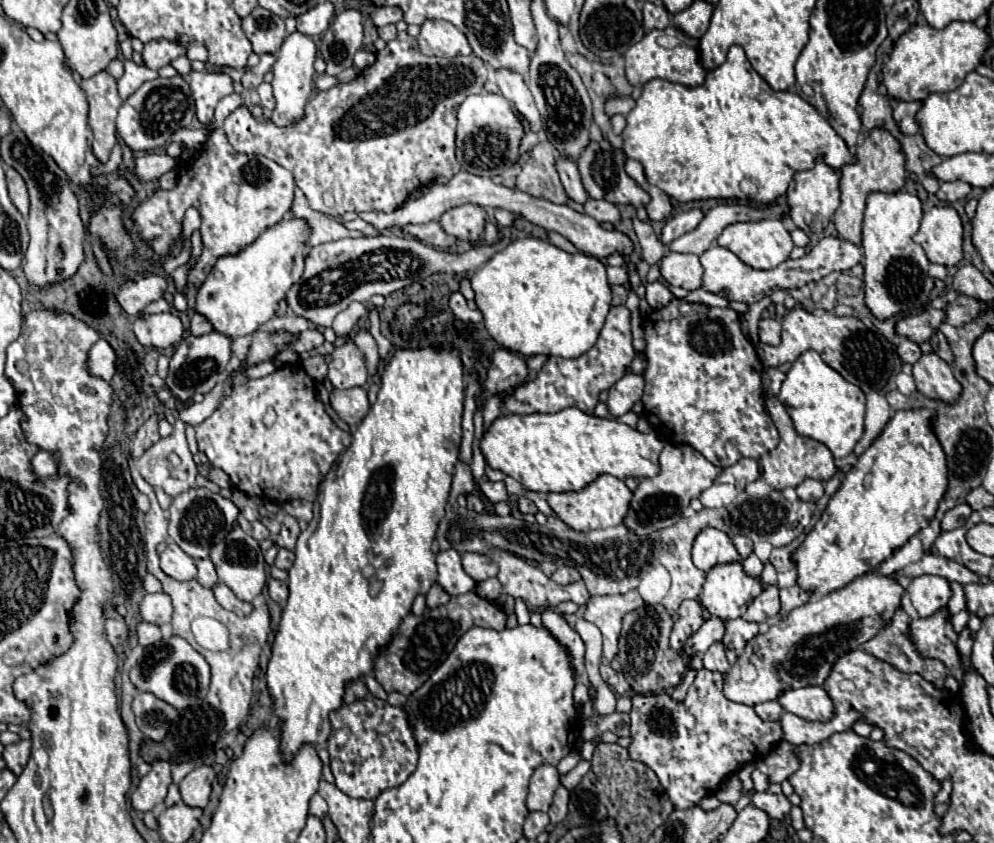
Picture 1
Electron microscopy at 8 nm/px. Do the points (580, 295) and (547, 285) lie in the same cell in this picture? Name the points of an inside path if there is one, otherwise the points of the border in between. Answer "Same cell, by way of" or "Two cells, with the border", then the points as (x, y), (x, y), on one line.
Same cell, by way of (564, 287)

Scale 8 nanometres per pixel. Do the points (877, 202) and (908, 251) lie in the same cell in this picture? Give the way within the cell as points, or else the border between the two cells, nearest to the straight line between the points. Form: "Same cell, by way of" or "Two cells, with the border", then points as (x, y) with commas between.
Same cell, by way of (896, 253)

